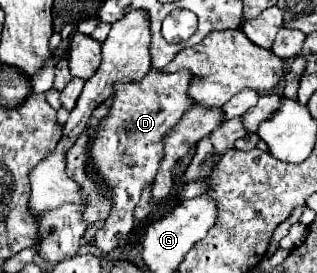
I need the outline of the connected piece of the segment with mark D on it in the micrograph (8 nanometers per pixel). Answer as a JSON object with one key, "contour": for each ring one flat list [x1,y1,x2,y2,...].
{"contour":[[150,69,150,73,142,81,120,83,116,87,110,115,102,119,96,139,90,147,90,171,96,171,100,175,114,199,110,217,94,237,94,245,102,253,110,253,118,245,118,241,130,233,134,221,134,205,138,203,142,189,152,185,156,177,158,163,162,159,162,137,190,109,192,99,186,91,192,79,194,77,190,75,190,71,162,73,158,69]]}

